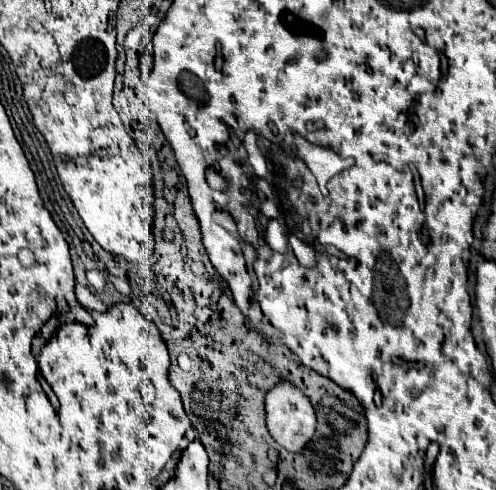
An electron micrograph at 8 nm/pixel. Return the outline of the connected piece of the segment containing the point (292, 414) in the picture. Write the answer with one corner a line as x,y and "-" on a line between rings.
277,382
265,394
265,420
267,420
267,430
275,438
275,442
289,452
301,452
307,446
307,442
313,438
317,422
309,398
291,382

